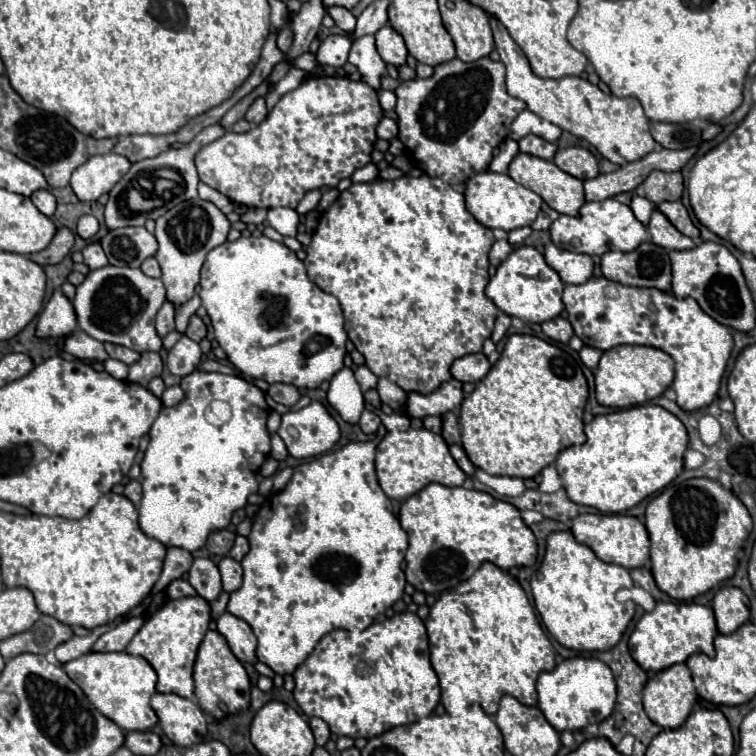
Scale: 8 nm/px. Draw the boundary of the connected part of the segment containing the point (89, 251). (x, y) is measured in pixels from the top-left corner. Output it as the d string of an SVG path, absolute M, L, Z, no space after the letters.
M88 243L88 245L82 249L82 255L84 255L84 263L86 263L90 269L98 269L98 267L108 265L108 259L106 259L100 243Z

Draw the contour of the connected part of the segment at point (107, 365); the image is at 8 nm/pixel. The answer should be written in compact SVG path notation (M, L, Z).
M106 359L104 361L104 369L114 377L114 379L120 379L124 381L128 377L128 367L116 359Z

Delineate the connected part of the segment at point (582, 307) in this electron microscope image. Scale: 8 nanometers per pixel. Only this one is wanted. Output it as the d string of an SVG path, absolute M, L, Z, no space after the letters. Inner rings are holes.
M592 277L582 285L566 285L562 301L574 335L580 337L584 345L600 351L626 343L662 349L672 355L676 363L676 377L672 383L676 403L686 411L696 411L714 401L732 351L732 335L726 325L706 315L692 297L678 299L670 291L628 287L606 277Z

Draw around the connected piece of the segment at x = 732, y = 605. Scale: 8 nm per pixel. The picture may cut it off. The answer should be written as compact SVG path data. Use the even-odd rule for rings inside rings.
M726 585L726 587L718 589L718 593L714 595L714 601L712 601L712 609L714 609L716 625L718 625L720 633L736 631L750 617L748 597L738 587Z

